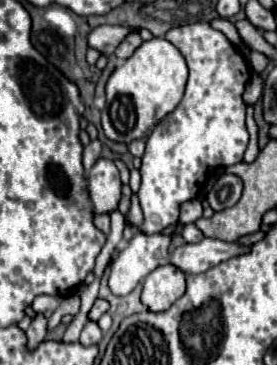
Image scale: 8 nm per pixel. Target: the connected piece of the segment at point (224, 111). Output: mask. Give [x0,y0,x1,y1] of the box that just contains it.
[138,22,250,234]

